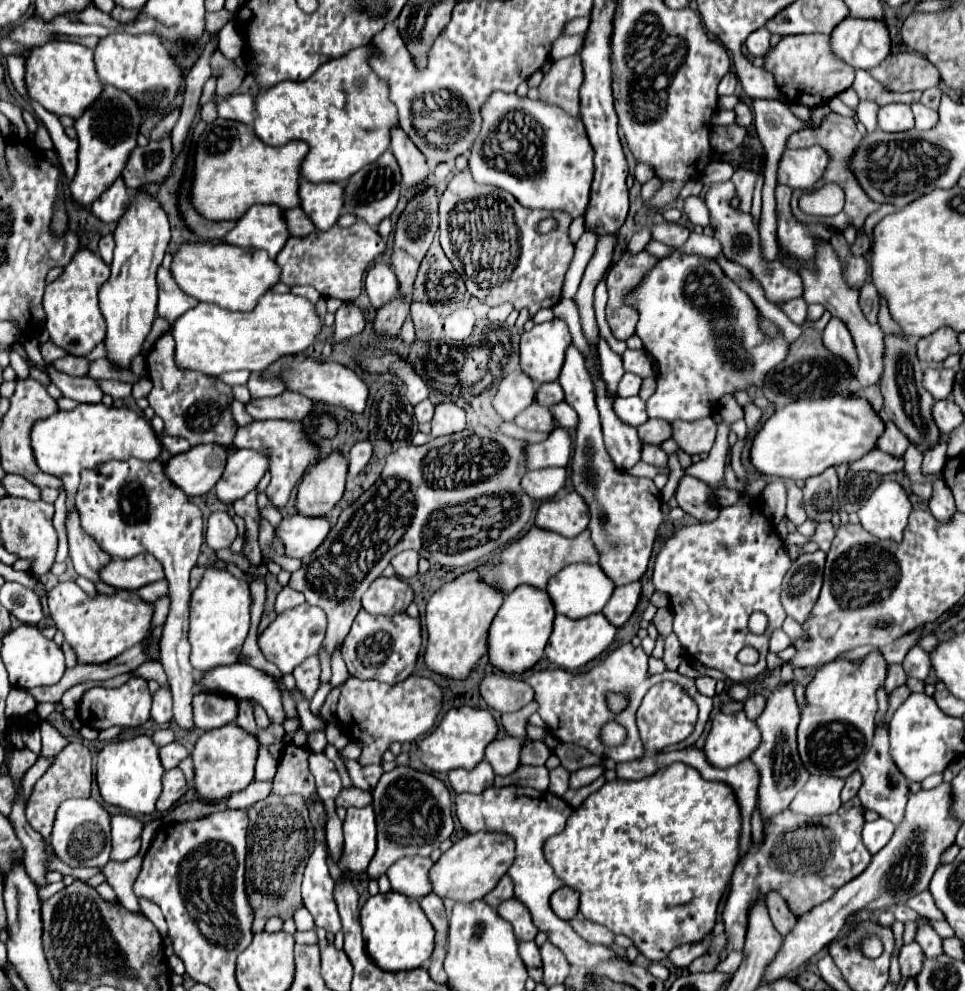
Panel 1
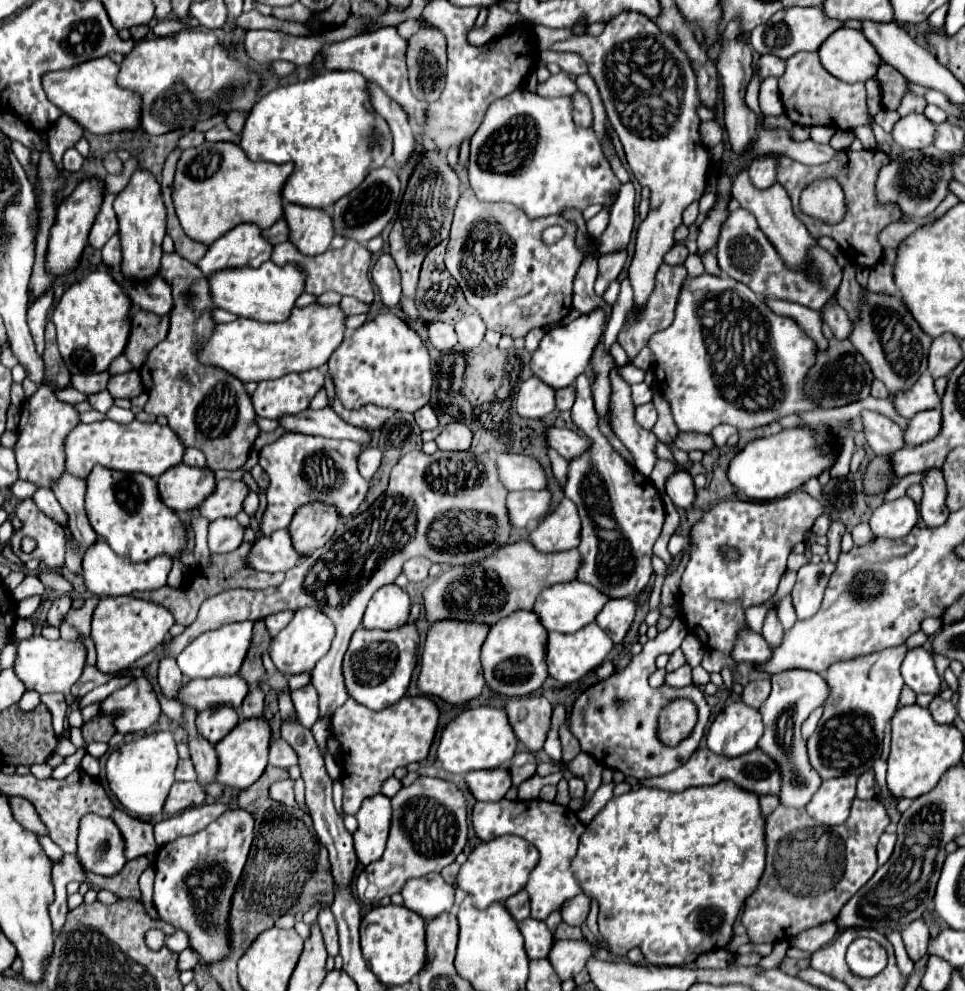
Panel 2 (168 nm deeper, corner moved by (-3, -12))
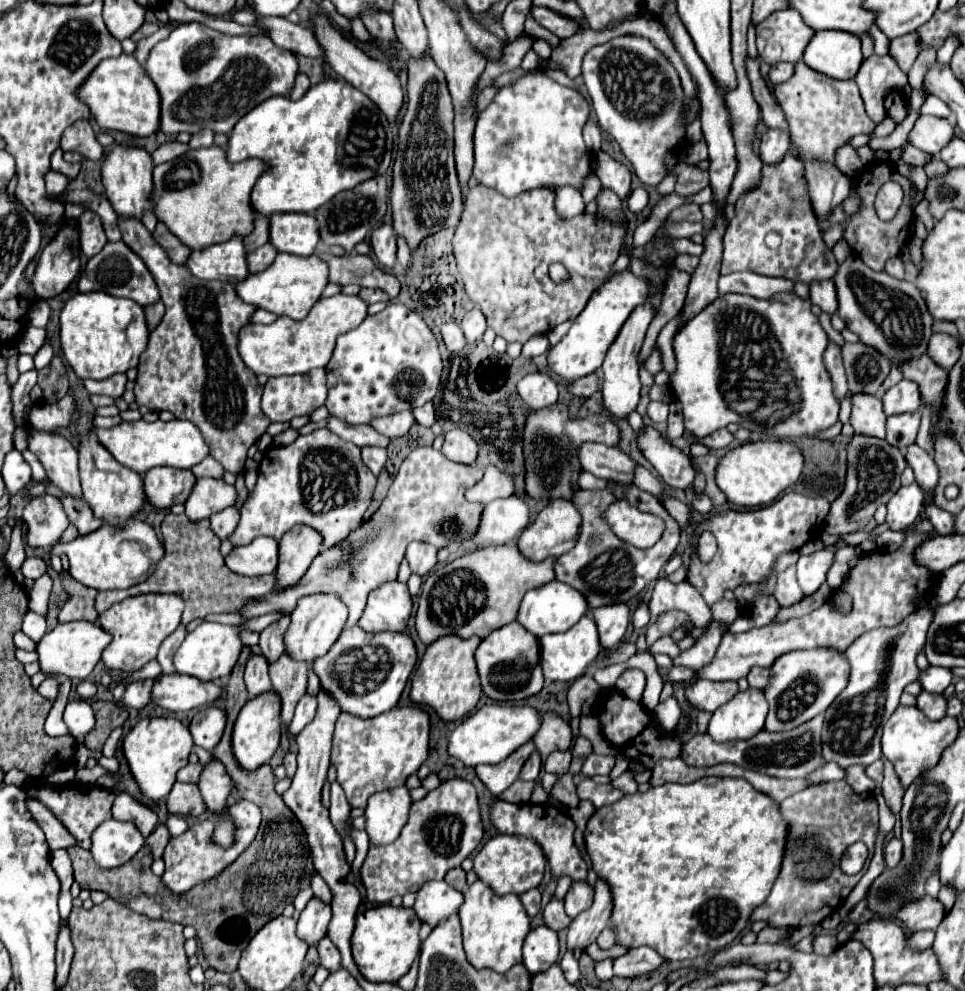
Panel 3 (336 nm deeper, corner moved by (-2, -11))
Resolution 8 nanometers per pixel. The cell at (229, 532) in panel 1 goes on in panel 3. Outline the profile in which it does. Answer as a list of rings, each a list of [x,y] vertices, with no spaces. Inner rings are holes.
[[[227,507],[227,509],[211,515],[209,521],[211,521],[211,529],[215,531],[215,535],[219,539],[227,539],[239,523],[239,511],[237,511],[237,507]]]

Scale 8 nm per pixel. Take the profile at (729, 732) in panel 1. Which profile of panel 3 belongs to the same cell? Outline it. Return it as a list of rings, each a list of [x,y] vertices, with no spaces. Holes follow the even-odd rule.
[[[745,689],[735,693],[719,707],[709,721],[709,735],[717,743],[749,739],[763,729],[767,715],[767,699],[763,689]]]

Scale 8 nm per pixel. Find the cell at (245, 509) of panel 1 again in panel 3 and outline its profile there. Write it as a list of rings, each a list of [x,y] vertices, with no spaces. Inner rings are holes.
[[[117,217],[117,225],[123,235],[123,241],[149,267],[165,303],[165,315],[155,327],[155,331],[151,331],[149,347],[139,361],[139,375],[135,379],[135,401],[151,409],[171,411],[177,419],[193,421],[211,445],[211,457],[215,457],[225,467],[225,471],[237,475],[245,465],[247,449],[265,433],[267,425],[271,423],[261,409],[263,387],[259,385],[257,375],[253,371],[247,371],[237,351],[239,327],[245,327],[249,323],[257,307],[251,307],[249,303],[243,303],[239,299],[235,283],[203,283],[201,279],[195,279],[185,265],[173,265],[139,219]]]

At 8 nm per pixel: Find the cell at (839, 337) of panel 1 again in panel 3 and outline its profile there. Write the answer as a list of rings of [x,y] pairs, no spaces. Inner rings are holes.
[[[825,279],[823,283],[811,283],[811,301],[819,305],[827,313],[837,311],[837,291],[831,279]]]

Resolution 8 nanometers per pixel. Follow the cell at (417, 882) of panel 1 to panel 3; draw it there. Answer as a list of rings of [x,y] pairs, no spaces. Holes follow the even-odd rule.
[[[429,881],[417,891],[415,913],[421,921],[435,927],[439,921],[457,913],[463,903],[463,893],[447,885],[445,881]]]

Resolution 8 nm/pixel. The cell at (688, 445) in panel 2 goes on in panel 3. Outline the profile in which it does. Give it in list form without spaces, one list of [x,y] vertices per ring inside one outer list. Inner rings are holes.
[[[719,429],[711,435],[707,435],[703,441],[703,445],[707,445],[709,449],[721,449],[721,447],[727,447],[733,443],[733,435],[727,431],[727,429]]]

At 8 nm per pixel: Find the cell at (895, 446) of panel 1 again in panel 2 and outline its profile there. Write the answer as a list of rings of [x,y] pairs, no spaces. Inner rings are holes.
[[[864,410],[862,420],[866,428],[866,440],[878,456],[890,456],[890,452],[904,448],[904,432],[890,418]]]

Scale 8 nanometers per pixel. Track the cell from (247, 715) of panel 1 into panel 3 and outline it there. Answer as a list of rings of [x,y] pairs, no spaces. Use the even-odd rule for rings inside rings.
[[[255,653],[249,655],[247,665],[245,665],[245,685],[247,685],[247,691],[249,691],[249,699],[271,689],[267,667],[269,665],[267,665],[263,655],[255,655]]]

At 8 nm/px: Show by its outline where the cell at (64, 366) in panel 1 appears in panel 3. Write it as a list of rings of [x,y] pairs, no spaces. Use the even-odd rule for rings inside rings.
[[[121,373],[121,375],[109,377],[109,379],[103,379],[103,381],[87,379],[87,381],[85,381],[85,389],[87,389],[91,395],[109,395],[109,397],[113,397],[113,399],[119,399],[119,397],[123,397],[123,393],[125,393],[125,383],[127,383],[127,377]]]

